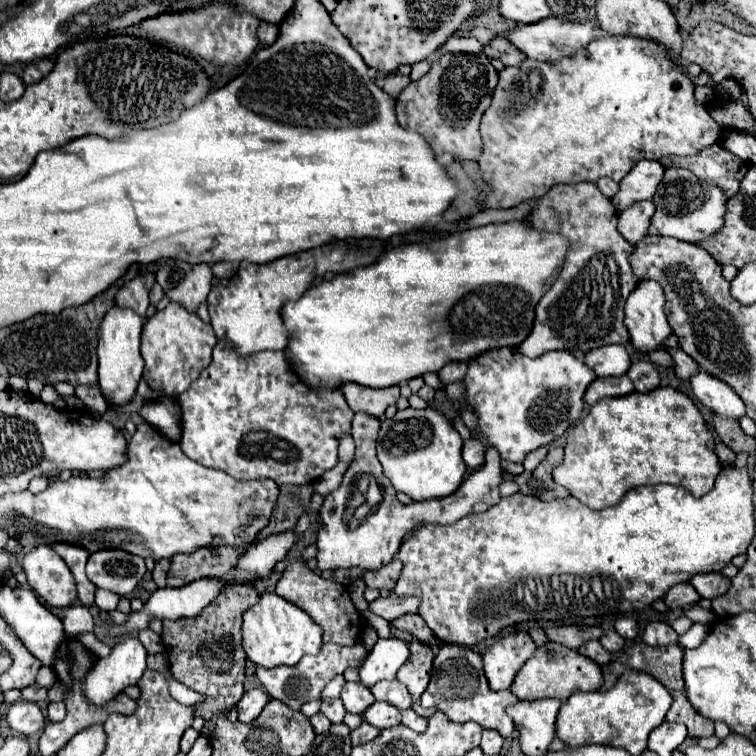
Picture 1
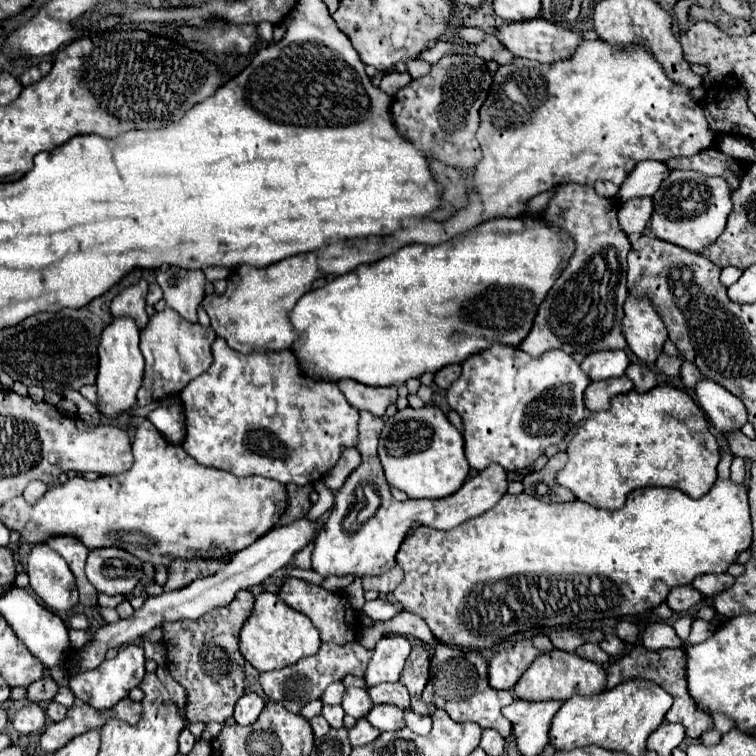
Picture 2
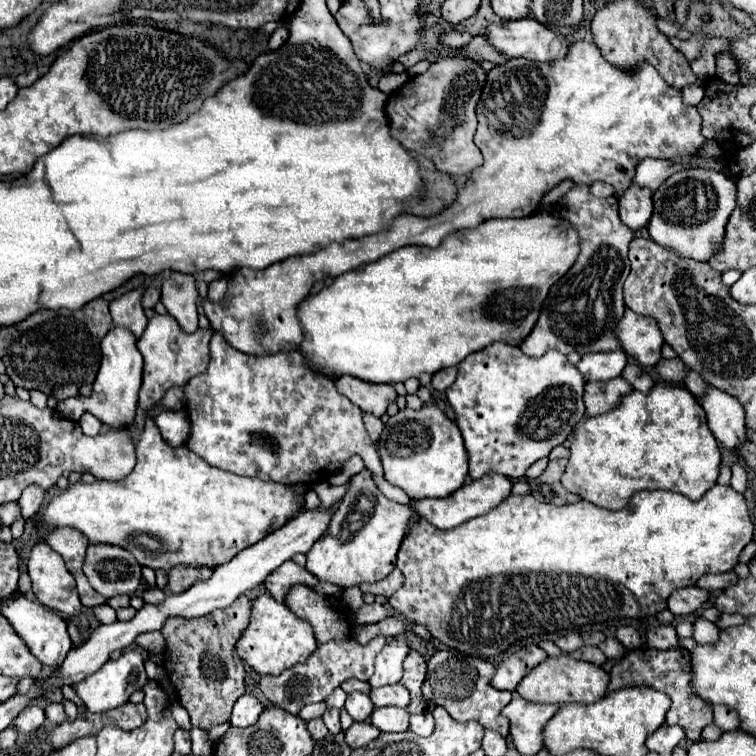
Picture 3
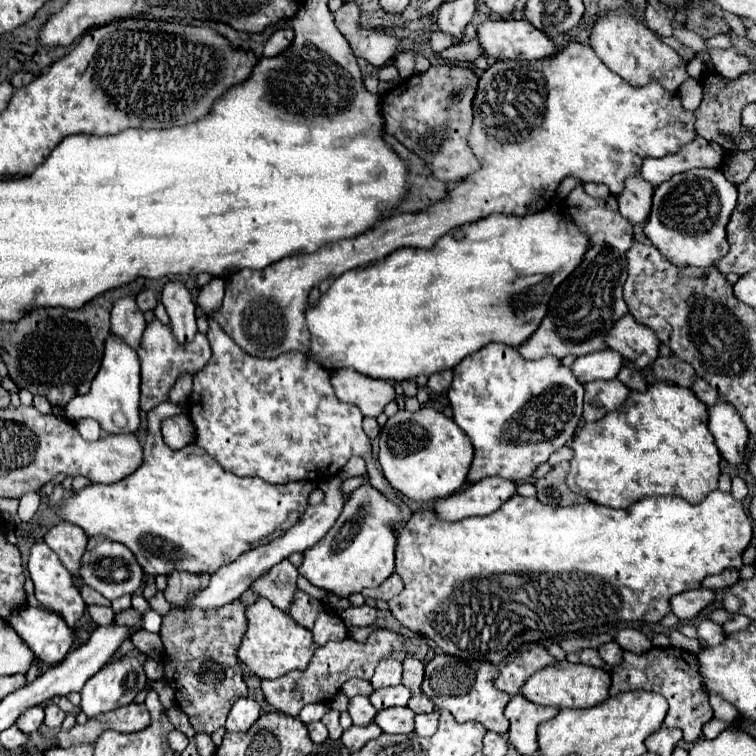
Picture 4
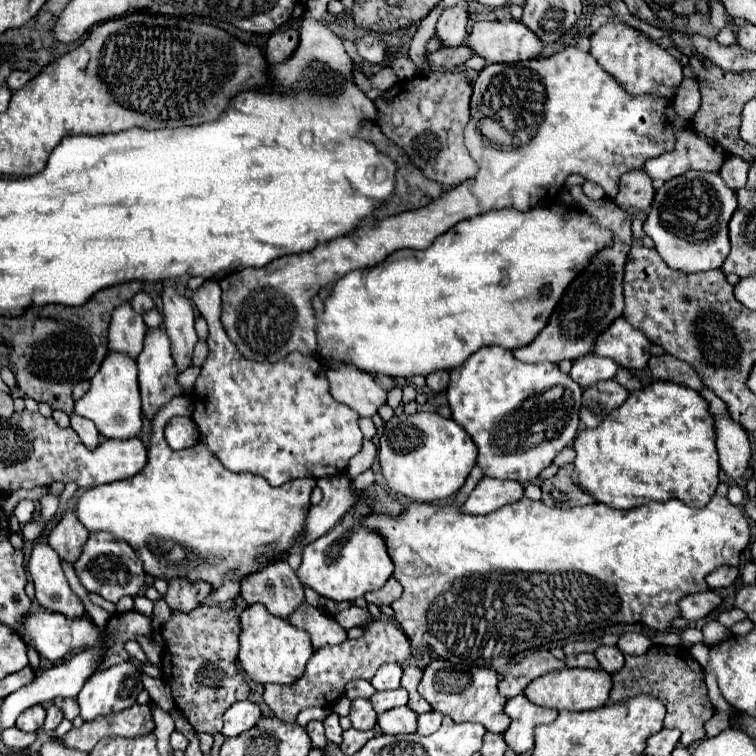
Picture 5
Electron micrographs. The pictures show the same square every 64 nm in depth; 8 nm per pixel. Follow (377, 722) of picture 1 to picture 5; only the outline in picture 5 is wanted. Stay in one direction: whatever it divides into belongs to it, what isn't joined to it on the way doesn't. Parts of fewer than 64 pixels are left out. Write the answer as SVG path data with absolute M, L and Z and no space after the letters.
M408 706L392 708L378 716L378 726L384 734L412 734L416 732L416 718L418 714Z

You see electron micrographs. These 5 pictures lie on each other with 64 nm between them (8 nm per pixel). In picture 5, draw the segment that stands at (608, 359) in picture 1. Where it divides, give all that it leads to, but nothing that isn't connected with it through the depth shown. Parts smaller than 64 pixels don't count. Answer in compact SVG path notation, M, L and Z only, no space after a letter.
M586 354L586 356L572 362L570 378L576 384L580 384L582 388L588 388L588 386L592 386L596 382L612 380L616 376L616 370L618 370L618 364L614 360Z

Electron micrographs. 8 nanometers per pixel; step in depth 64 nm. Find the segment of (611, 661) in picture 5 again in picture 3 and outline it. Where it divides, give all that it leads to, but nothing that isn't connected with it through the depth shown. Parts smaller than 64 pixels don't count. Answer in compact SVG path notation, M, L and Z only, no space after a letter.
M606 638L598 648L606 654L608 660L620 660L626 654L626 648L616 638Z

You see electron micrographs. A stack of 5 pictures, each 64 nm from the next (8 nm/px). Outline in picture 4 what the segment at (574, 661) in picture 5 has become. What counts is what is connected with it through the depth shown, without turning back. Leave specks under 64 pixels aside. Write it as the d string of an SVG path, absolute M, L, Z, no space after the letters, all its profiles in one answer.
M590 648L580 650L580 652L576 652L576 654L568 654L566 660L568 660L568 662L576 662L576 664L588 664L588 666L604 668L604 662L600 660L598 650L590 650Z

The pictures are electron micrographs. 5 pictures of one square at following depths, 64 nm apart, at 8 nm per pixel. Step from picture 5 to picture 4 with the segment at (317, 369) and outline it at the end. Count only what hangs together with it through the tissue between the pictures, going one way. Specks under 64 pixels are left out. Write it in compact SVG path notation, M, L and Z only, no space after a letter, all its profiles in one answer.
M212 278L206 286L198 292L198 306L208 316L208 342L212 346L212 358L208 364L194 376L194 386L190 394L190 408L188 414L196 428L196 444L204 448L218 464L238 476L258 476L264 482L270 484L286 484L294 480L312 480L316 482L322 474L336 476L350 456L358 454L364 456L368 462L370 482L376 490L382 494L388 494L390 498L398 498L400 492L394 492L386 486L386 480L380 476L380 472L374 468L372 460L372 444L370 438L362 430L362 412L346 402L340 402L334 394L334 388L330 384L330 374L316 364L308 354L302 352L288 352L274 360L266 358L254 358L240 350L238 344L234 344L228 334L218 326L218 322L212 318L212 314L220 308L224 298L224 280Z

